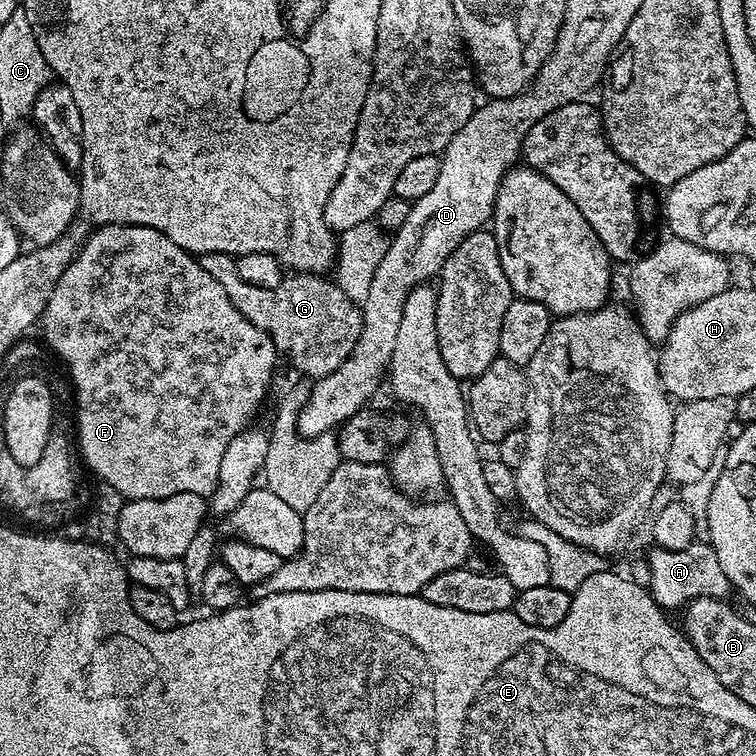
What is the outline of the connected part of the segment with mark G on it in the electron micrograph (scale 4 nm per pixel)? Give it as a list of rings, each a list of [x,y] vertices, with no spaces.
[[[204,252],[199,255],[199,265],[224,290],[230,302],[248,321],[253,322],[260,330],[268,334],[277,351],[290,358],[291,362],[304,374],[319,378],[328,375],[330,362],[324,358],[324,340],[326,332],[320,330],[322,324],[328,322],[346,322],[352,320],[354,314],[350,306],[355,301],[341,290],[333,281],[326,281],[316,274],[301,273],[285,277],[273,289],[260,288],[249,284],[240,277],[236,258],[225,252]]]

